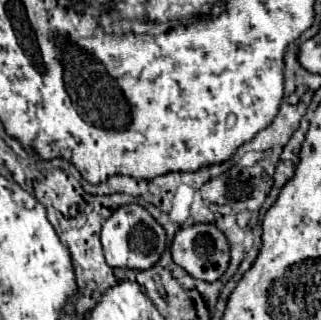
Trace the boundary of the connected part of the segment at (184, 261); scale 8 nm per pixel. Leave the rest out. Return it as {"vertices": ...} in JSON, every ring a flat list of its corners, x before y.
{"vertices":[[193,224,175,234,171,256,193,278,213,282,227,270,229,242,217,226]]}

